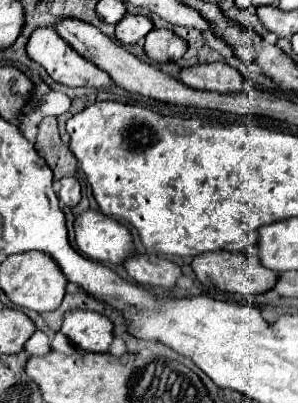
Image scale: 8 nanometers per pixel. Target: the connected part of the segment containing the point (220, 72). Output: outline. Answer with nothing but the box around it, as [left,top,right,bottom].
[179,63,243,91]

